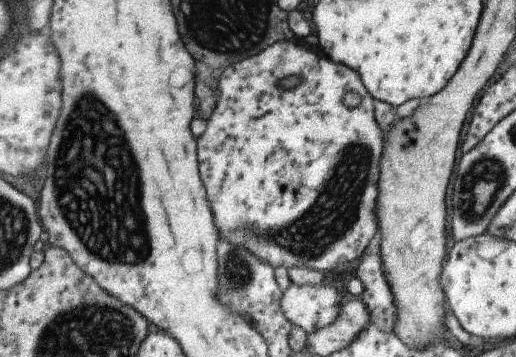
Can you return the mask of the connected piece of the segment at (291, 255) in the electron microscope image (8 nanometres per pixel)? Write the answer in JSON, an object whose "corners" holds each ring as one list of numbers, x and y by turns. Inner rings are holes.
{"corners":[[299,40,283,41,267,47,261,54,246,58,223,73,219,83,219,104,211,115,207,132,199,140,199,164,203,174,203,184,207,186,207,196,211,198,211,210,215,210,215,222,219,226,221,238,227,242,247,249,254,253,263,262,269,263,273,268,284,266,293,268,310,268,323,274,335,274,339,269,351,267,351,262,361,259,363,252,367,250,369,242,379,230,379,218,377,218,377,200,379,200,379,178,381,178,381,162,386,148,385,134,381,126,377,124,375,114,375,97,363,84,360,74,348,66,337,64,329,57,323,55,319,47,312,52,305,48,305,42],[289,76,300,76,300,83,292,90,279,86,277,82,283,82],[349,92,359,94,360,103,355,108,345,106,345,96]]}

